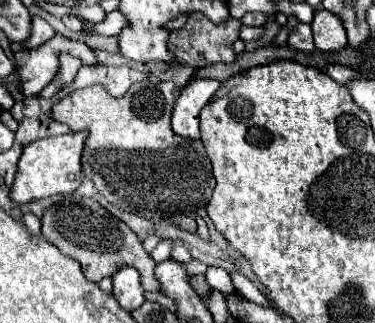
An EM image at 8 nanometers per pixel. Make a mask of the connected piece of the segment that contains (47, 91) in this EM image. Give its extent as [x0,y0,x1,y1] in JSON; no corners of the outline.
[41,54,83,98]

